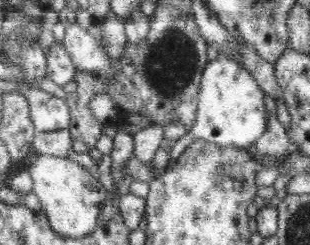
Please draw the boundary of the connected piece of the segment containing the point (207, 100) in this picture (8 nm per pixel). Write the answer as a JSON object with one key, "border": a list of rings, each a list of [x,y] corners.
{"border":[[[230,58],[209,61],[199,86],[194,125],[188,133],[173,142],[170,163],[175,163],[195,139],[203,139],[222,147],[248,148],[265,132],[268,116],[265,110],[265,93],[241,62]]]}

